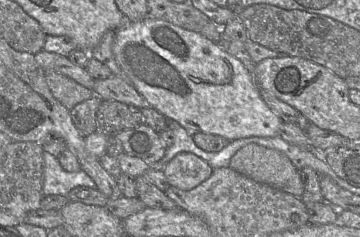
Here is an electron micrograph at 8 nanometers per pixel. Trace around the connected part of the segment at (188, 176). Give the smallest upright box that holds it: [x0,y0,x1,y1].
[162,152,214,191]

